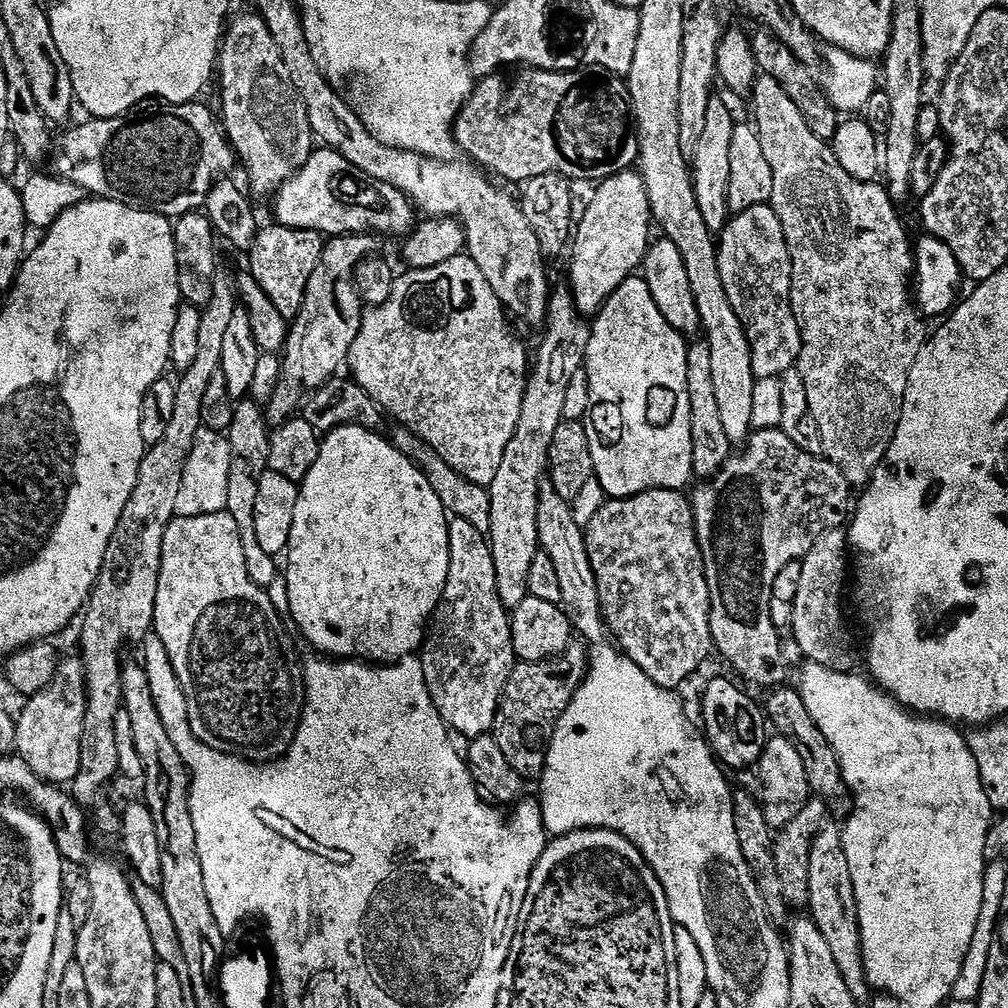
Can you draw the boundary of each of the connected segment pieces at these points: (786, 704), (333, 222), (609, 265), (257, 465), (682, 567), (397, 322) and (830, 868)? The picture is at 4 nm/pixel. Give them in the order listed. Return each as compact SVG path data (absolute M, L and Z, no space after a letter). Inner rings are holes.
M776 686L771 689L766 703L766 712L769 717L784 716L784 724L789 728L791 739L795 740L796 747L802 754L802 762L806 762L806 774L813 793L828 805L828 811L837 821L847 820L852 812L852 794L848 791L848 783L844 780L842 766L834 746L822 734L822 730L810 718L810 710L806 710L806 702L802 702L799 691L795 687Z
M327 146L317 147L312 157L275 193L275 223L287 228L311 228L329 237L362 234L364 210L354 210L354 202L338 202L338 182L332 182L343 157Z
M629 170L626 172L619 172L613 176L607 176L605 180L599 181L595 185L596 193L592 196L592 201L588 204L588 209L584 212L584 217L579 217L578 223L574 228L574 243L570 248L570 256L572 252L572 281L570 287L572 289L572 296L576 299L576 308L585 314L595 314L603 308L605 302L610 298L610 294L614 294L614 290L618 290L618 286L622 286L622 282L627 280L629 276L633 275L643 265L644 256L648 253L648 246L650 237L653 235L652 228L654 229L654 221L652 219L652 207L650 206L650 198L646 190L646 182L644 177L640 175L639 171Z
M245 398L236 404L234 422L227 433L231 442L231 474L230 490L228 491L228 507L226 511L238 522L242 542L246 550L246 564L250 570L250 578L261 588L271 589L276 580L277 557L266 554L262 550L262 542L258 542L258 534L254 530L254 498L258 498L258 482L262 473L269 471L271 454L270 425L265 409L251 398Z
M652 488L649 492L643 492L637 496L627 496L621 500L608 498L604 505L594 513L592 520L586 524L586 539L588 541L588 557L592 563L594 574L598 578L600 590L600 605L610 632L613 632L620 641L619 647L629 658L642 669L648 677L658 686L669 690L679 689L679 684L684 684L704 663L708 655L713 655L714 645L712 631L710 630L710 614L712 610L712 595L710 586L706 582L706 570L704 569L704 555L700 549L700 540L696 537L696 518L692 512L692 501L683 491L674 488Z
M461 254L442 262L432 269L416 269L406 271L404 277L397 279L392 285L390 298L386 302L375 305L371 310L365 311L364 321L360 327L358 338L354 338L352 355L350 357L351 375L357 384L361 384L381 409L394 410L401 418L403 425L409 427L413 433L425 439L431 446L438 450L438 454L445 459L450 467L461 472L466 478L470 478L475 484L490 486L498 474L498 466L502 466L506 446L510 446L510 440L514 438L514 430L518 430L518 422L522 414L522 402L524 392L528 388L530 375L530 352L522 341L516 337L512 324L508 321L509 313L503 302L490 286L486 274L472 261L471 256Z
M824 823L818 838L814 838L814 846L810 850L808 901L812 921L816 923L818 930L822 930L826 942L830 942L830 950L834 953L834 960L838 962L838 970L842 970L846 978L846 986L850 986L850 994L854 994L857 1005L867 1005L870 1000L870 985L864 969L863 940L860 937L852 864L846 858L844 833L839 823Z

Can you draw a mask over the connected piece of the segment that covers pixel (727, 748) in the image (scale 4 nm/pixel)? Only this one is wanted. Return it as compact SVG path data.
M712 680L704 692L703 731L712 746L712 751L729 769L748 768L759 765L760 756L770 739L769 717L765 709L756 705L752 696L747 696L732 680Z

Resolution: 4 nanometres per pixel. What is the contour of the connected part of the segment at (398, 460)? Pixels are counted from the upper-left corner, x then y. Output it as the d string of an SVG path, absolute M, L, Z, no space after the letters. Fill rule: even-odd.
M343 424L340 428L331 429L331 431L323 437L318 460L314 462L314 466L310 467L310 472L306 474L300 484L298 507L294 510L294 527L290 530L290 542L288 543L286 552L286 557L288 556L288 608L292 611L292 616L296 619L297 626L304 631L305 638L316 647L313 649L315 649L317 653L327 654L332 658L363 658L368 662L395 662L397 660L407 660L413 654L419 653L426 639L426 629L429 627L430 621L436 615L436 608L439 606L440 600L444 597L444 587L446 586L448 575L450 574L450 534L448 533L450 516L446 511L445 501L440 499L440 495L436 493L434 486L430 486L427 473L420 468L420 465L413 460L413 457L407 452L400 452L387 435L384 437L379 436L380 434L379 431L365 428L363 424Z

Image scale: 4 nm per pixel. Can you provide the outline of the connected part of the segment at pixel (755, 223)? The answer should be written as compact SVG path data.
M771 203L758 204L729 219L718 236L718 270L730 302L742 314L748 330L756 379L779 378L797 367L804 334L792 309L792 251Z

